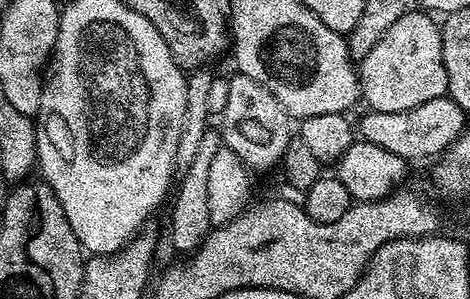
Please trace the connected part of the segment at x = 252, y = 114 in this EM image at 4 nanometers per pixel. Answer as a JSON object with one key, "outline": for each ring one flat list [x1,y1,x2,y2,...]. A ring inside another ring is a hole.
{"outline":[[240,73,228,78,229,94,226,105,219,114,219,134,222,144,235,151,252,172,275,168,282,162,285,150,292,138,291,119,277,103,276,97,256,80]]}

